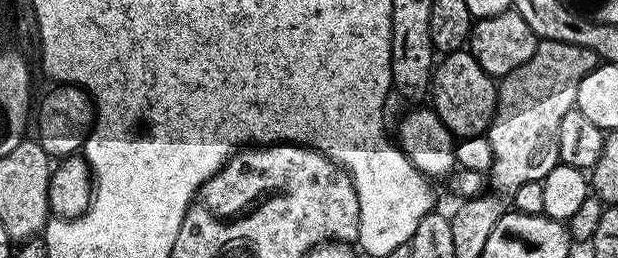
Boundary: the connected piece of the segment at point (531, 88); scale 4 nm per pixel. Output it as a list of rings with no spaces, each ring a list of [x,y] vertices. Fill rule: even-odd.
[[[541,39],[530,61],[503,76],[498,87],[496,115],[486,134],[490,149],[494,149],[490,180],[504,197],[510,197],[526,181],[543,181],[546,173],[560,162],[558,125],[575,108],[582,77],[597,65],[596,54],[582,49],[582,45]]]

